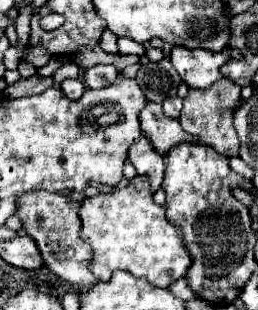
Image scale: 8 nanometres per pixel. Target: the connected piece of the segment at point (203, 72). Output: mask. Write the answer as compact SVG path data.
M174 46L170 60L188 88L208 88L222 78L220 66L230 58L240 58L240 52L224 48L222 52L210 52L204 48L190 50L186 46Z

